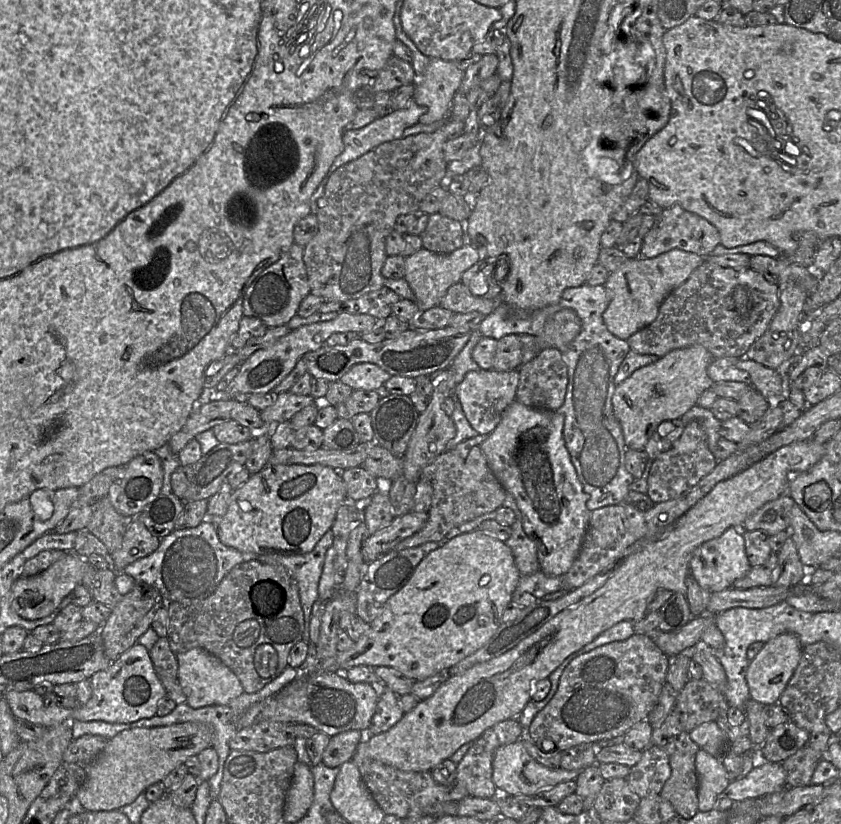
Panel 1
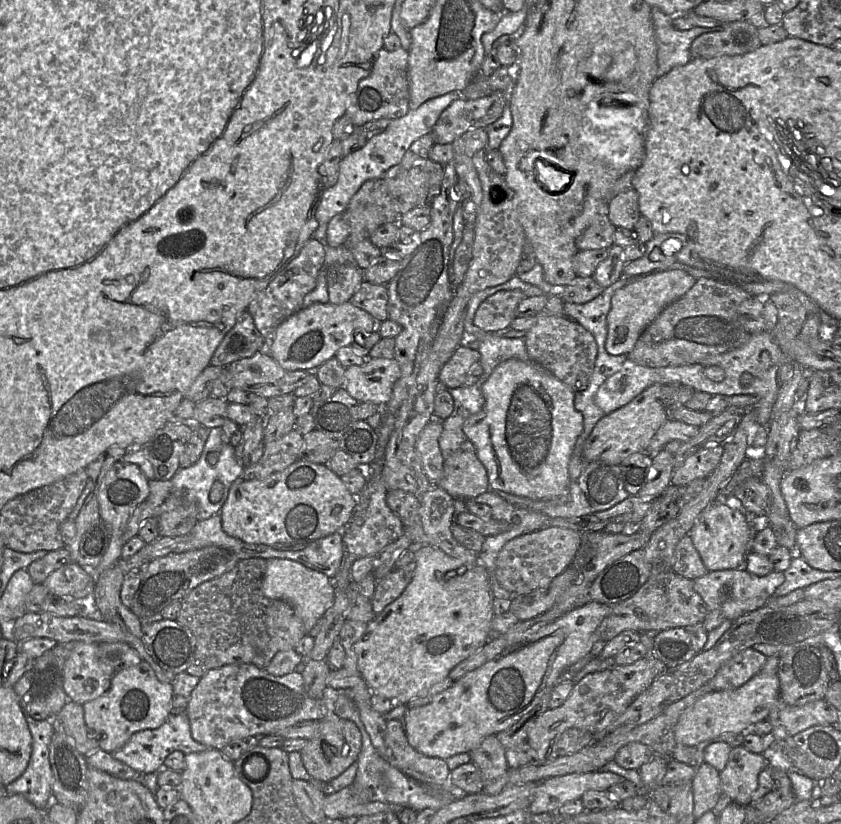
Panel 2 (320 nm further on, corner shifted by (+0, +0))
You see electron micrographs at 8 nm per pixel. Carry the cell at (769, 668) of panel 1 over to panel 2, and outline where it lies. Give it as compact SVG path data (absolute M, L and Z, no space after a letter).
M760 672L736 689L708 692L682 712L674 728L675 741L685 746L696 746L725 733L746 733L754 724L767 718L778 699L777 674Z

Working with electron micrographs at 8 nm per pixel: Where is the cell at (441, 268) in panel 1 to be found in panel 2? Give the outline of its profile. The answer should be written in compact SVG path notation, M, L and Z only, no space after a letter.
M366 358L362 365L351 365L345 369L343 387L359 403L373 403L382 408L390 400L394 383L400 375L400 366L395 358Z

